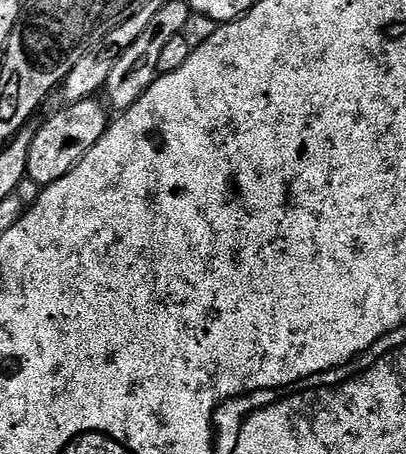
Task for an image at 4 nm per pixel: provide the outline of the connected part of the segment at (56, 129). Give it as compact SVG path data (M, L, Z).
M86 98L62 107L56 114L51 114L43 123L38 123L33 136L33 148L29 148L27 178L41 187L61 180L77 163L101 140L109 125L109 110L102 101Z

